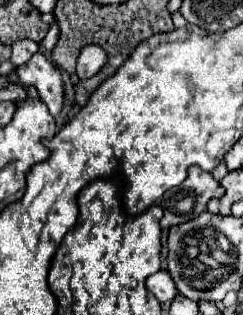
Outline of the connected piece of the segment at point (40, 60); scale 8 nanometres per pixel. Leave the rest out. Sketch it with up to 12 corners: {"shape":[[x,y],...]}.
{"shape":[[41,52],[19,66],[23,84],[37,88],[49,112],[63,106],[63,80]]}

